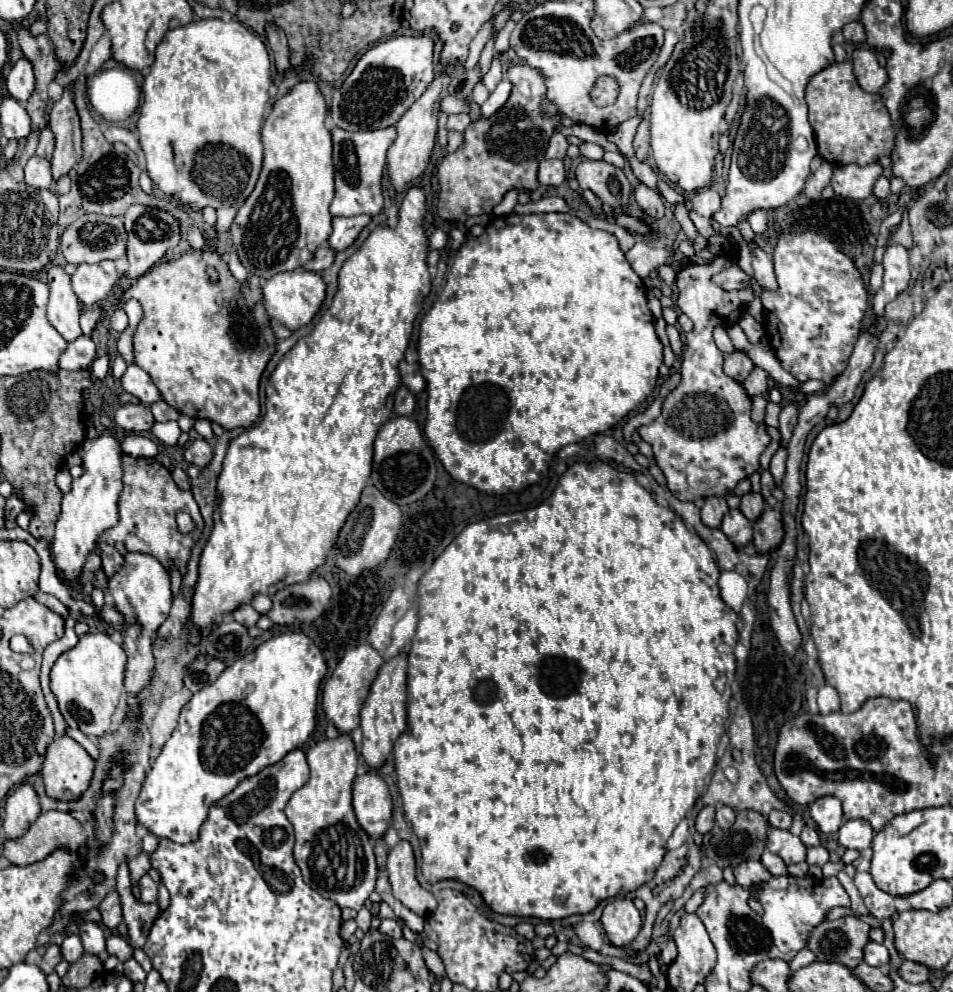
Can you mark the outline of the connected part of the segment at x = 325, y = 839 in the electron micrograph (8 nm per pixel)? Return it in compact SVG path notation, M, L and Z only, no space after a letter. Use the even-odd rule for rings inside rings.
M339 734L333 740L321 740L307 752L311 776L303 788L299 788L287 802L285 814L295 828L295 862L303 872L303 880L321 896L331 898L339 908L359 910L375 888L377 864L373 854L373 842L369 834L357 824L351 806L351 786L357 772L357 752L349 734Z

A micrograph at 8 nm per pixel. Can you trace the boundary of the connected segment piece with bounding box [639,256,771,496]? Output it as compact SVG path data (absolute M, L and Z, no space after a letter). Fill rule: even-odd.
M717 256L711 264L689 264L677 274L677 304L693 320L695 328L685 334L679 386L667 394L661 416L639 428L641 438L649 442L651 448L663 446L685 464L693 462L701 468L717 468L721 472L715 486L717 496L729 494L743 478L757 472L759 458L771 442L767 426L751 420L751 396L745 386L723 372L723 352L713 342L713 328L717 322L725 322L725 316L730 313L731 322L737 323L741 318L741 306L753 300L749 288L725 292L725 288L713 284L713 276L729 266L733 266L733 262L727 256Z

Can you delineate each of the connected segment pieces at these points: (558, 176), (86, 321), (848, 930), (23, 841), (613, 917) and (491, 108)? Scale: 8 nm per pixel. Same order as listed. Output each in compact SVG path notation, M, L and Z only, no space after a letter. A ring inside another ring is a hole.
M541 160L539 164L539 184L559 186L565 180L565 168L561 160Z
M87 310L87 312L83 312L83 314L81 314L79 324L81 324L83 334L91 334L91 332L93 332L93 328L95 328L95 324L97 324L99 316L101 316L101 312L99 312L99 310Z
M857 916L823 920L809 936L807 948L821 962L841 962L855 968L863 960L863 946L869 942L869 924Z
M49 810L39 814L39 818L31 824L31 828L25 832L25 836L19 836L15 840L5 840L3 844L3 854L11 864L17 866L27 866L33 862L43 860L47 854L51 854L55 848L79 848L87 844L87 834L81 826L79 820L75 820L69 812L61 812L61 810Z
M623 898L613 900L605 906L601 924L613 946L627 946L641 930L641 916L633 902L629 898Z
M503 78L503 80L499 82L499 86L495 88L495 92L491 92L491 96L487 98L487 102L481 106L481 116L483 116L483 118L489 118L489 116L493 116L499 108L503 108L505 102L509 100L509 96L511 96L511 88L513 88L513 84L511 84L507 78Z

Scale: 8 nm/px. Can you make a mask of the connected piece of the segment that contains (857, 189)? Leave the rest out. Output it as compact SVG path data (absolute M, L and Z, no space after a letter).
M873 162L867 166L859 164L833 164L831 186L835 194L851 198L851 200L865 200L871 196L873 182L881 176L883 168Z

